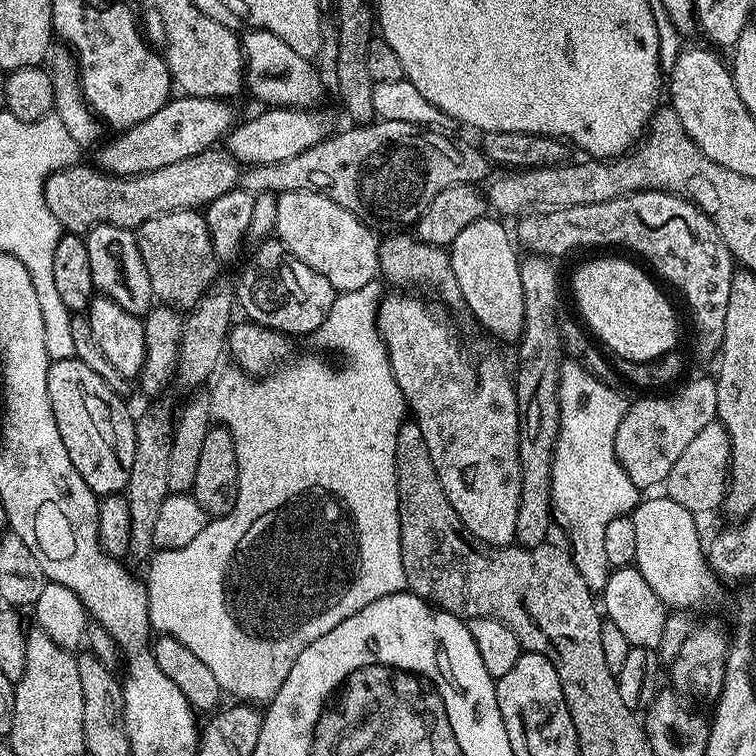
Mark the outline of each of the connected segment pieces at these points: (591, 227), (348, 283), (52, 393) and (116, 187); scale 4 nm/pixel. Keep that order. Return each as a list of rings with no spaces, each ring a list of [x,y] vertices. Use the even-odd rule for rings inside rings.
[[[632,192],[628,196],[619,196],[610,202],[569,208],[549,207],[547,210],[528,210],[520,218],[516,224],[516,232],[514,228],[514,240],[521,249],[524,247],[528,251],[525,253],[532,256],[557,258],[556,256],[564,256],[575,248],[584,248],[587,244],[625,244],[630,251],[637,252],[632,254],[637,257],[645,256],[656,267],[655,275],[661,281],[669,280],[684,295],[684,300],[692,311],[692,324],[696,327],[696,341],[692,344],[693,354],[700,360],[717,359],[724,342],[726,302],[730,302],[734,257],[726,242],[720,237],[720,231],[716,229],[712,219],[695,204],[683,200],[679,194],[672,192]]]
[[[301,190],[298,192],[282,192],[277,198],[278,216],[274,225],[275,235],[287,246],[290,251],[302,262],[306,262],[322,278],[330,282],[330,286],[337,293],[358,290],[362,286],[373,283],[377,279],[380,270],[380,240],[371,232],[369,225],[351,212],[349,216],[340,218],[336,207],[338,202],[334,202],[322,192],[311,190]]]
[[[78,359],[53,360],[48,365],[48,397],[54,410],[54,422],[58,426],[58,434],[62,434],[62,446],[66,446],[66,454],[70,454],[70,462],[74,462],[74,470],[82,474],[86,486],[103,498],[121,493],[128,487],[130,470],[134,466],[135,423],[134,416],[128,413],[125,401],[110,386]]]
[[[216,151],[199,152],[190,158],[182,158],[182,162],[131,177],[74,174],[68,170],[56,172],[44,184],[44,197],[55,217],[69,231],[84,232],[93,222],[99,221],[101,216],[94,206],[108,206],[112,215],[109,217],[114,224],[119,228],[136,230],[151,218],[172,212],[200,210],[222,198],[222,194],[233,191],[240,179],[241,169],[225,151]]]

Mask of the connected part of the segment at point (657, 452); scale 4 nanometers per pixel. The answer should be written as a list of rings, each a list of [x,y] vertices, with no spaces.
[[[715,379],[696,380],[677,392],[667,394],[644,394],[641,400],[627,405],[622,422],[614,434],[613,452],[622,470],[634,482],[636,487],[647,490],[663,485],[668,479],[674,462],[682,455],[682,450],[690,446],[694,434],[702,430],[716,415],[716,382]]]

